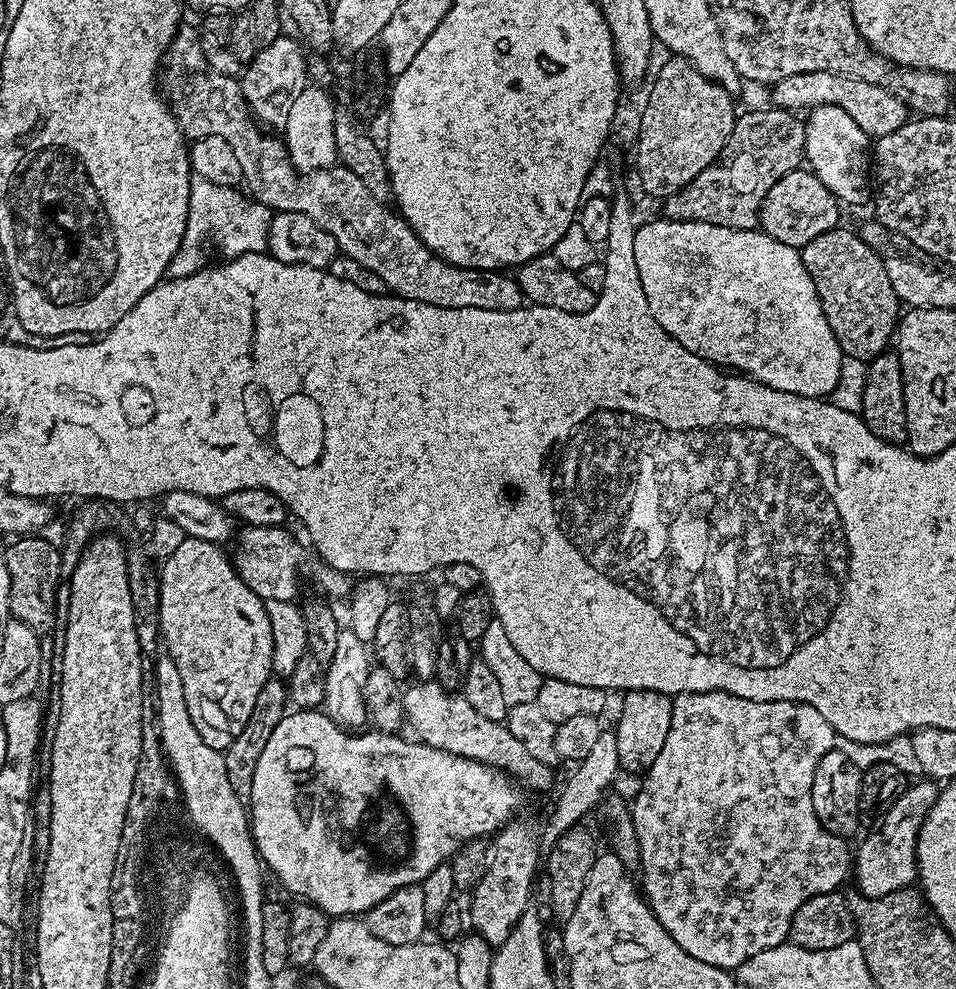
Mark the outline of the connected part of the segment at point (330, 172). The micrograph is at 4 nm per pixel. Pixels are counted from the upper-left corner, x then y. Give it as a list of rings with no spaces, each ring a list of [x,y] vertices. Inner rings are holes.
[[[182,26],[176,31],[176,37],[172,40],[170,45],[170,60],[172,56],[172,64],[165,63],[162,68],[162,92],[166,97],[166,103],[169,108],[172,109],[174,118],[178,122],[181,132],[189,141],[201,140],[207,136],[217,136],[218,138],[226,138],[226,142],[230,142],[230,146],[234,146],[234,154],[238,154],[238,162],[242,162],[242,174],[244,175],[243,183],[248,184],[247,191],[250,193],[251,199],[258,203],[265,204],[270,209],[276,212],[297,212],[298,214],[306,214],[310,218],[310,222],[314,222],[318,226],[322,226],[322,230],[326,230],[326,234],[330,234],[330,238],[334,238],[337,249],[343,255],[348,256],[350,259],[354,259],[359,265],[364,266],[368,270],[372,270],[374,274],[378,274],[378,277],[382,278],[382,282],[385,283],[387,291],[389,293],[401,296],[407,300],[413,300],[414,302],[426,302],[430,306],[442,306],[443,308],[477,308],[478,310],[514,310],[518,306],[518,285],[516,283],[515,275],[501,274],[499,271],[493,270],[490,272],[481,272],[478,268],[455,268],[453,264],[448,264],[439,256],[433,256],[430,249],[416,237],[414,230],[407,222],[404,221],[404,217],[399,214],[390,213],[384,209],[385,205],[381,201],[374,198],[374,194],[370,194],[370,190],[366,190],[366,182],[362,182],[362,178],[358,178],[358,174],[354,174],[354,170],[345,168],[343,166],[333,166],[331,168],[323,168],[317,172],[309,172],[307,174],[301,174],[296,171],[295,166],[292,165],[292,159],[288,157],[288,150],[284,147],[283,139],[276,134],[268,134],[272,136],[263,136],[259,132],[261,129],[258,127],[257,121],[254,119],[251,112],[248,111],[248,104],[244,100],[244,95],[240,89],[240,81],[235,76],[223,76],[218,74],[218,70],[214,70],[206,62],[206,54],[202,50],[200,45],[200,36],[188,26]]]

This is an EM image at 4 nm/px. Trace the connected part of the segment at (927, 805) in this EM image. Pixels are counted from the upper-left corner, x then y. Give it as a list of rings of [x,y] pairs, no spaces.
[[[920,778],[916,784],[905,787],[883,813],[884,821],[880,824],[880,832],[872,832],[854,852],[855,887],[863,896],[878,897],[890,894],[899,888],[911,888],[918,880],[916,863],[916,843],[920,837],[920,827],[930,809],[934,806],[938,795],[937,781],[931,778]]]

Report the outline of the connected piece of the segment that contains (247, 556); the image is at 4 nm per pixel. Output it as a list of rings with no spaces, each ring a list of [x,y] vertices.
[[[244,526],[239,529],[234,540],[236,573],[240,575],[242,582],[246,582],[246,586],[250,586],[250,590],[254,590],[254,594],[258,594],[258,598],[265,602],[295,601],[296,595],[300,592],[300,571],[303,570],[308,556],[304,553],[303,546],[286,529],[284,526],[279,528]]]

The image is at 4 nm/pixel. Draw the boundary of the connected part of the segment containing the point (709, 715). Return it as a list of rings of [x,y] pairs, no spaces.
[[[683,692],[682,695],[675,697],[672,701],[672,717],[670,718],[670,730],[666,734],[666,742],[662,745],[662,751],[659,752],[658,758],[654,758],[654,762],[648,767],[647,772],[643,773],[640,784],[640,793],[636,796],[636,801],[630,804],[632,813],[632,821],[634,822],[634,830],[638,846],[640,847],[640,863],[638,865],[638,873],[640,872],[639,883],[642,885],[642,895],[651,908],[652,913],[658,918],[658,922],[670,934],[670,938],[674,938],[674,942],[678,942],[678,946],[682,946],[682,950],[686,950],[686,954],[690,954],[694,958],[698,958],[698,962],[706,962],[715,968],[725,970],[735,970],[739,964],[746,962],[746,958],[754,958],[754,954],[762,954],[762,950],[773,948],[788,940],[788,931],[790,930],[790,922],[792,915],[798,910],[798,906],[802,906],[802,902],[806,902],[811,896],[818,894],[826,894],[827,892],[835,892],[841,886],[840,883],[850,876],[850,848],[846,845],[845,837],[830,834],[822,826],[822,822],[818,818],[818,814],[814,814],[814,802],[812,801],[812,787],[814,786],[814,770],[818,766],[818,762],[822,758],[822,754],[833,751],[835,749],[836,732],[830,726],[830,722],[826,722],[826,718],[822,718],[822,714],[818,714],[818,710],[814,710],[814,706],[809,704],[796,704],[793,700],[775,700],[774,702],[754,702],[750,698],[738,698],[729,692]]]

